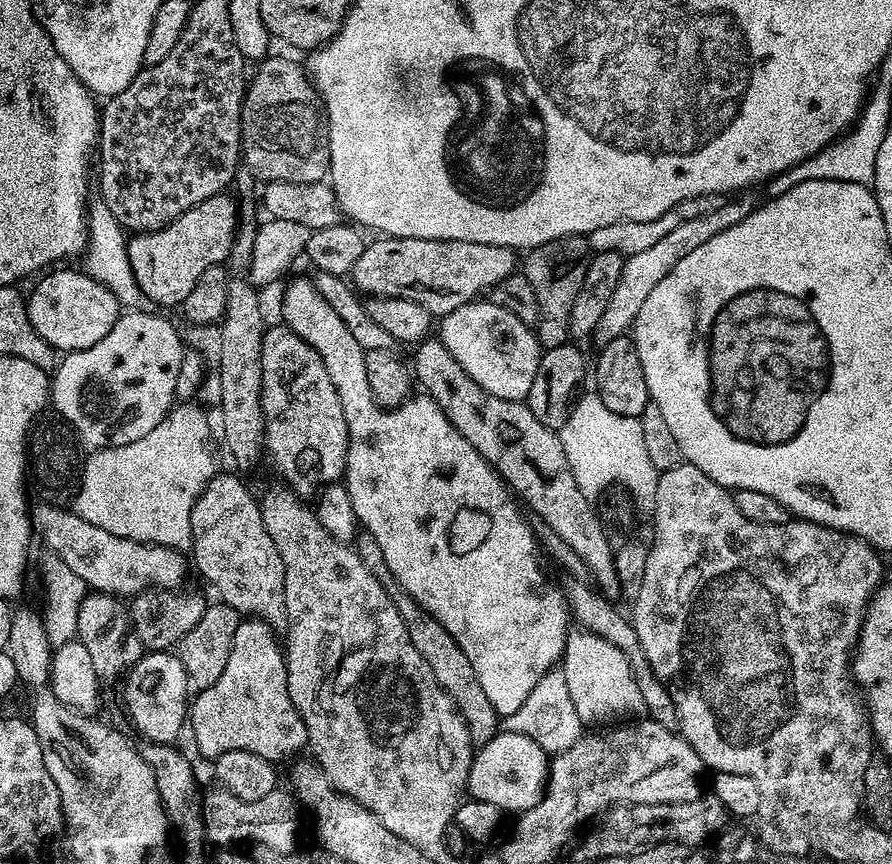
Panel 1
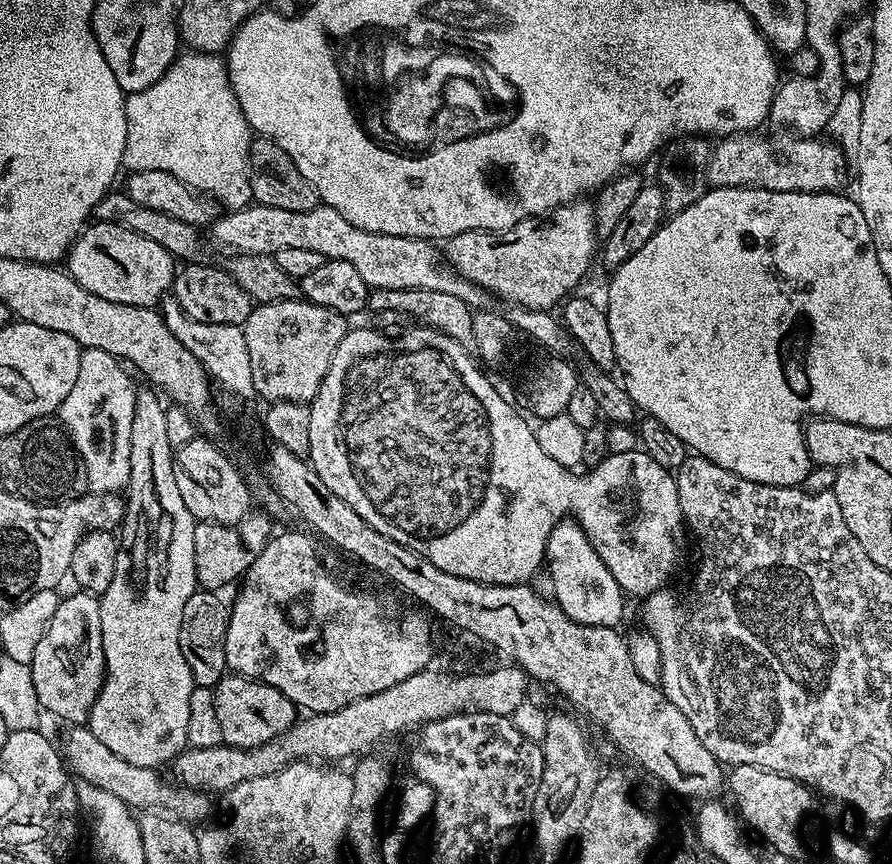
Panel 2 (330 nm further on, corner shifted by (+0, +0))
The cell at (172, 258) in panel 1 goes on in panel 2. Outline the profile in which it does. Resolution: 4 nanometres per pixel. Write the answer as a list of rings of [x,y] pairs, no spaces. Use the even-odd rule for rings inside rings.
[[[92,222],[68,249],[66,271],[98,298],[126,306],[150,308],[159,305],[169,295],[178,264],[165,248],[158,246],[158,242],[144,238],[124,224]]]

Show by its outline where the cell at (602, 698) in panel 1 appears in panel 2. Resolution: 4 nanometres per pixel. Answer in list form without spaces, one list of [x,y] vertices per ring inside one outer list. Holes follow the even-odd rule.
[[[565,518],[554,526],[548,539],[546,570],[554,578],[555,604],[576,623],[592,627],[616,628],[624,616],[625,593],[621,592],[614,574],[606,570],[606,562],[598,558],[598,550],[586,538],[575,519]]]

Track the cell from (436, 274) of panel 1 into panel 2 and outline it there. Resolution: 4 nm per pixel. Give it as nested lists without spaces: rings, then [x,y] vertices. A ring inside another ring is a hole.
[[[584,203],[563,205],[550,218],[529,218],[504,232],[473,230],[449,236],[447,267],[459,279],[484,288],[489,297],[505,300],[505,305],[534,311],[555,309],[587,274],[592,255],[598,252],[596,214],[591,203]]]

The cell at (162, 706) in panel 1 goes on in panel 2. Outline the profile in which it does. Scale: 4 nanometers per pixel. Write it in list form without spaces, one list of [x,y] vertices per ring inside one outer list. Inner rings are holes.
[[[76,590],[73,593],[73,596],[65,595],[54,610],[54,618],[50,618],[50,626],[46,634],[42,634],[42,642],[38,642],[38,650],[34,650],[31,670],[40,708],[44,710],[49,708],[58,719],[69,720],[67,722],[69,725],[84,726],[88,723],[88,716],[98,698],[100,687],[104,685],[100,601],[91,592]]]

